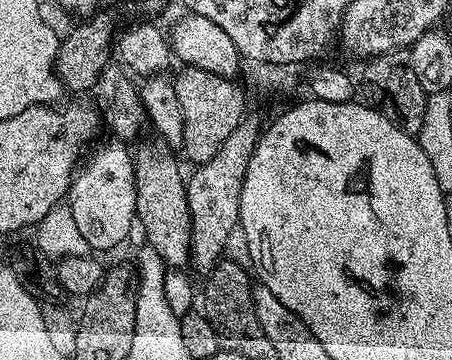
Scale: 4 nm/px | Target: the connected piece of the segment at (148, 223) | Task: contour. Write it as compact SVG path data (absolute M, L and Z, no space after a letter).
M156 136L146 137L136 143L132 151L135 172L135 219L139 230L145 233L144 241L169 268L185 268L190 265L191 220L185 188L186 175L177 167L174 147Z

